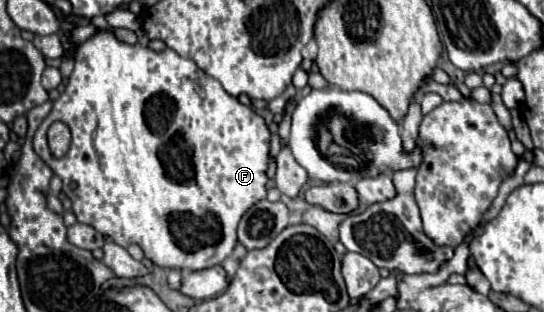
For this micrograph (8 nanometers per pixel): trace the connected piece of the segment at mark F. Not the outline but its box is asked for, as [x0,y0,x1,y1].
[33,30,271,270]

